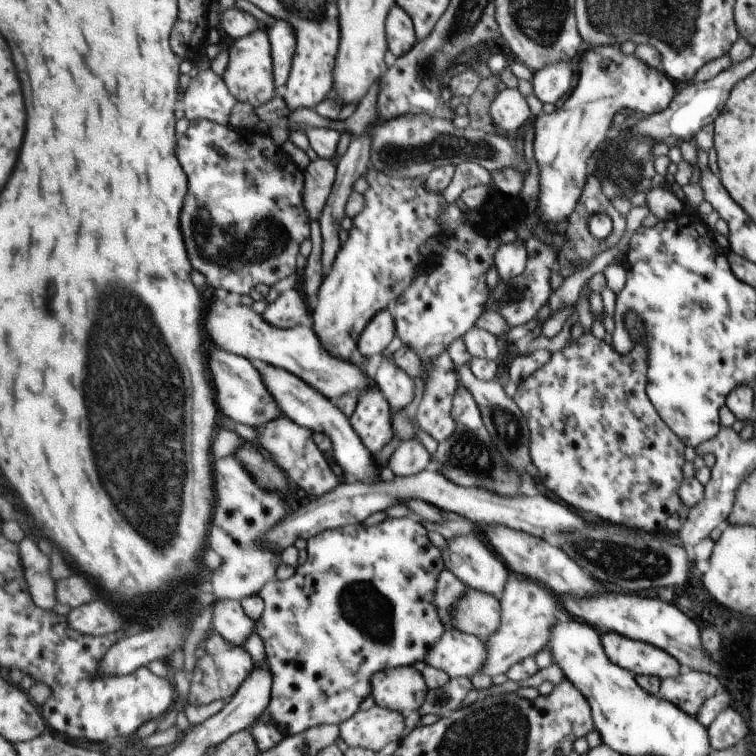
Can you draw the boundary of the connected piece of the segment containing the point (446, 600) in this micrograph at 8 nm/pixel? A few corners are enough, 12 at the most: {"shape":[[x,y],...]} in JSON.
{"shape":[[452,572],[439,573],[433,604],[444,628],[450,610],[467,587]]}

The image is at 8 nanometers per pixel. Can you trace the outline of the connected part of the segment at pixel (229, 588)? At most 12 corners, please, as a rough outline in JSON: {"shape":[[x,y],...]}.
{"shape":[[231,455],[214,462],[209,546],[223,557],[208,588],[259,595],[279,553],[262,540],[288,516]]}

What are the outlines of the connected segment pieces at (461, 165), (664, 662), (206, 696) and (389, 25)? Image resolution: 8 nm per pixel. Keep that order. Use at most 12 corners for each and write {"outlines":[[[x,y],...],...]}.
{"outlines":[[[477,163],[453,164],[441,192],[447,205],[466,188],[489,186],[490,172]],[[615,632],[604,653],[634,676],[675,678],[676,658],[660,647]],[[210,633],[191,705],[233,698],[255,668],[251,654]],[[396,4],[386,18],[388,50],[405,54],[416,42],[411,19]]]}

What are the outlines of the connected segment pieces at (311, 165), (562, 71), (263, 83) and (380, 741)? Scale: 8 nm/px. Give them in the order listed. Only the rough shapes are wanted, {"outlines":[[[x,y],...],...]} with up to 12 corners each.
{"outlines":[[[339,133],[333,158],[304,168],[304,209],[317,221],[350,134]],[[549,63],[533,72],[532,92],[555,104],[573,88],[570,63]],[[263,27],[229,47],[223,77],[241,102],[277,92]],[[371,706],[340,722],[348,747],[381,750],[405,735],[405,714]]]}

